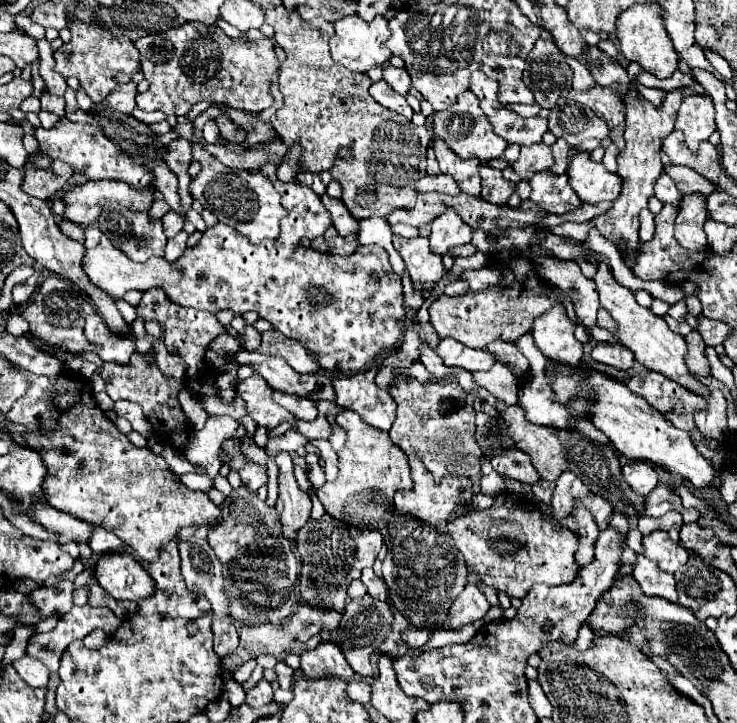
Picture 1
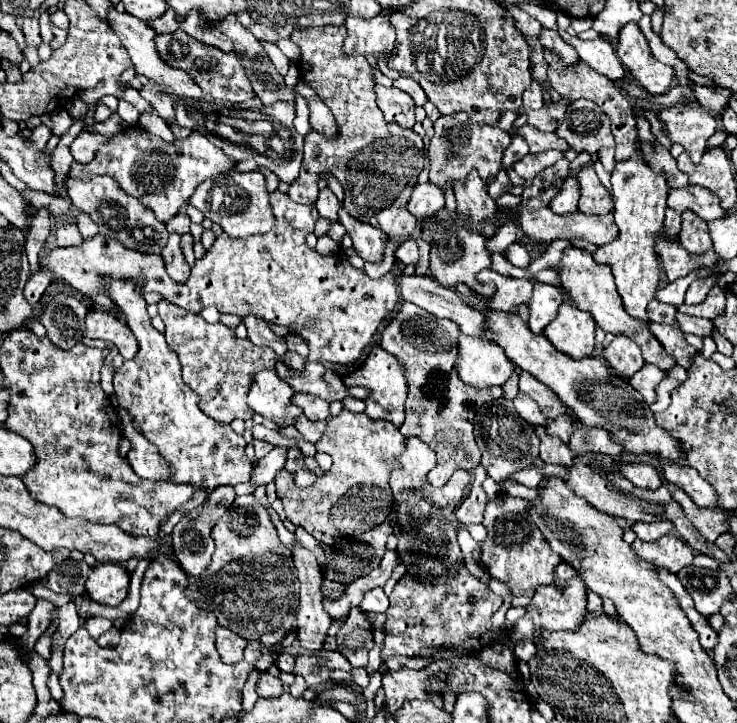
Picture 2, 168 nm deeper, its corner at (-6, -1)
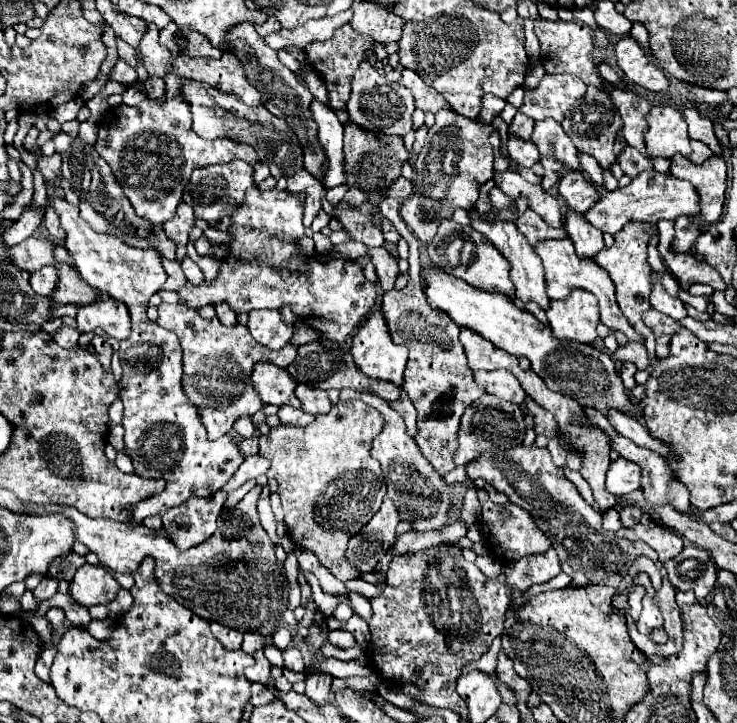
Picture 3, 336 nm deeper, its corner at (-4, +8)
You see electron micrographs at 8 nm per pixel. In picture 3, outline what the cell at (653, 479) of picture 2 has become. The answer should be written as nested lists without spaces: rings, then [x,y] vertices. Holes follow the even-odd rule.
[[[618,457],[616,461],[610,463],[608,469],[608,479],[606,479],[606,489],[612,495],[628,495],[636,489],[640,489],[640,473],[638,473],[638,465],[634,465],[632,461],[626,461],[624,457]]]

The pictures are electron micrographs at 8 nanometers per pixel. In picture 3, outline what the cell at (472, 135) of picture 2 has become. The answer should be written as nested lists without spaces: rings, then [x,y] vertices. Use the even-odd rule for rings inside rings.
[[[442,109],[436,115],[436,123],[432,129],[428,129],[428,137],[426,143],[418,155],[418,163],[414,161],[414,179],[412,179],[412,195],[408,199],[402,201],[400,205],[400,215],[404,219],[404,223],[412,229],[412,233],[422,241],[422,243],[430,243],[434,239],[434,235],[438,233],[438,225],[440,219],[452,219],[452,213],[456,209],[472,209],[474,203],[478,201],[478,191],[480,187],[492,179],[494,167],[494,153],[492,153],[492,145],[488,141],[488,137],[494,133],[492,125],[482,125],[476,119],[466,119],[462,115],[458,115],[456,111],[450,109]]]

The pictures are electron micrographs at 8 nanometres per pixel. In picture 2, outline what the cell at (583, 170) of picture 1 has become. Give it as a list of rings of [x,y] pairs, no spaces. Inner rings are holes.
[[[592,166],[580,168],[576,174],[580,184],[580,204],[578,210],[584,214],[608,214],[614,210],[612,194],[602,186]]]

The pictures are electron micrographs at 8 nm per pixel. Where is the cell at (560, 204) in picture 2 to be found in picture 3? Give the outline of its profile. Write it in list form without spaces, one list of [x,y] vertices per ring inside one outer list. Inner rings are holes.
[[[566,213],[566,233],[572,239],[580,259],[592,259],[598,251],[604,249],[602,233],[596,227],[592,227],[580,213]]]

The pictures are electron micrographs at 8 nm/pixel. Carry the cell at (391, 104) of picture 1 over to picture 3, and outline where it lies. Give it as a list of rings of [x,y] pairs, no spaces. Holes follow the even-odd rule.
[[[362,61],[352,79],[352,91],[350,99],[346,101],[346,111],[350,115],[350,121],[360,129],[374,131],[380,135],[406,135],[412,129],[414,97],[410,89],[398,83],[390,83],[386,77],[378,75],[370,61]]]

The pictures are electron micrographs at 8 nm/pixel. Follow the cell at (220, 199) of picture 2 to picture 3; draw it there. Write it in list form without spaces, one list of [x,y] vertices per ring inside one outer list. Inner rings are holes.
[[[230,161],[226,165],[210,165],[210,167],[202,167],[202,169],[194,169],[182,201],[186,201],[188,205],[192,205],[194,213],[198,213],[200,219],[212,223],[218,221],[226,215],[234,213],[234,205],[242,203],[242,197],[246,193],[248,187],[254,187],[254,169],[250,165],[246,165],[246,161]]]

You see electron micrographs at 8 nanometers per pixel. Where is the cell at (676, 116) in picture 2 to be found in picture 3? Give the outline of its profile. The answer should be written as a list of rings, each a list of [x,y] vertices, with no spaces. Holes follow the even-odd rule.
[[[656,105],[648,113],[648,131],[644,133],[644,145],[650,157],[674,157],[682,153],[690,155],[690,137],[684,117],[670,105]]]

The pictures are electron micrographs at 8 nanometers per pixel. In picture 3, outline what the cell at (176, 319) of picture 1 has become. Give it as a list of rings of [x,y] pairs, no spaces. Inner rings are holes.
[[[162,303],[158,307],[158,313],[160,313],[158,325],[176,333],[176,337],[180,341],[182,371],[184,371],[182,387],[184,387],[188,401],[192,405],[196,405],[202,425],[208,431],[208,439],[212,439],[212,441],[226,435],[238,417],[254,415],[256,411],[260,411],[260,397],[252,395],[252,383],[246,381],[246,371],[240,371],[242,361],[238,361],[238,359],[252,357],[254,363],[266,361],[266,363],[272,363],[272,365],[284,367],[284,369],[296,359],[296,347],[292,343],[288,343],[280,351],[270,351],[264,345],[256,343],[247,325],[238,323],[236,327],[224,327],[216,317],[202,319],[194,309],[188,309],[186,305],[180,305],[180,303],[176,303],[176,305]],[[228,359],[230,359],[230,371],[228,371]],[[222,399],[224,399],[224,405],[220,407]]]

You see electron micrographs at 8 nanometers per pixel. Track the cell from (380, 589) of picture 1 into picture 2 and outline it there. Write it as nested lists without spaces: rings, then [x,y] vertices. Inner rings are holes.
[[[374,588],[364,596],[360,608],[368,610],[368,612],[386,612],[388,610],[388,596],[384,594],[382,588]]]

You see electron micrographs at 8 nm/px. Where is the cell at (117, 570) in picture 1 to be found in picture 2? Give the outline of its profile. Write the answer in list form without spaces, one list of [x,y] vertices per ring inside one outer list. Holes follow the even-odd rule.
[[[108,562],[92,568],[86,582],[86,592],[94,602],[118,606],[128,594],[128,584],[130,584],[128,570],[122,564]]]

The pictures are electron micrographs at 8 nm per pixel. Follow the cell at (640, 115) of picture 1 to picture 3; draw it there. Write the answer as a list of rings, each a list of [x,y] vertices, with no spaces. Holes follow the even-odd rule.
[[[628,223],[622,227],[622,231],[616,235],[616,241],[610,249],[598,253],[598,257],[594,257],[594,261],[598,261],[598,265],[602,269],[606,269],[606,273],[610,275],[612,283],[616,285],[616,301],[620,311],[626,315],[626,319],[630,321],[630,325],[636,329],[636,333],[640,333],[644,337],[646,349],[650,355],[654,355],[654,335],[650,333],[650,329],[646,329],[644,321],[642,321],[642,313],[650,309],[648,297],[650,297],[650,289],[652,289],[652,281],[650,281],[650,265],[646,261],[646,251],[648,251],[648,239],[650,233],[654,233],[656,225],[642,225],[642,223]]]

